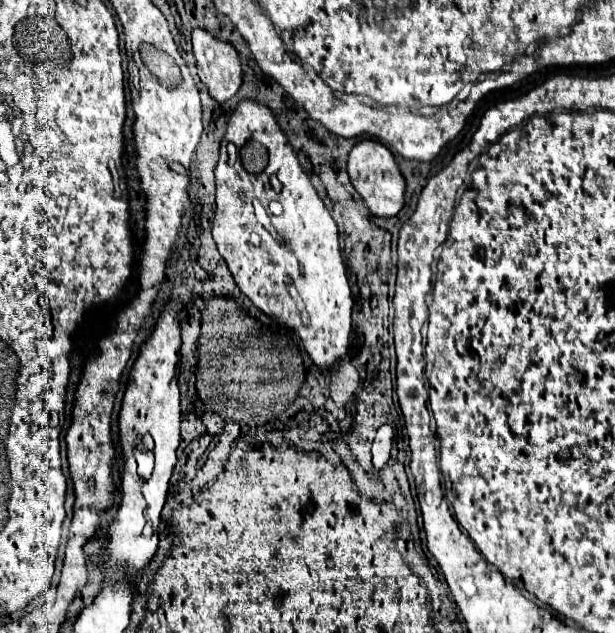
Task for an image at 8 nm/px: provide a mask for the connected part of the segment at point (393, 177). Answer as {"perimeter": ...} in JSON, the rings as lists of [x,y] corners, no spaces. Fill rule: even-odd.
{"perimeter":[[[361,141],[349,153],[349,179],[355,191],[363,197],[369,211],[377,217],[395,217],[405,205],[405,179],[399,171],[399,165],[393,153],[383,147],[379,141]]]}

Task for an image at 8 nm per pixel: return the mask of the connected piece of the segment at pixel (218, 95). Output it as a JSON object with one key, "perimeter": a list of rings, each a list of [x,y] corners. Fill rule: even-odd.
{"perimeter":[[[193,29],[193,55],[197,59],[199,79],[207,85],[209,95],[217,103],[225,103],[227,99],[231,99],[239,91],[243,71],[241,71],[239,55],[237,55],[237,51],[235,51],[235,47],[231,43],[225,43],[225,41],[213,37],[205,29]]]}

